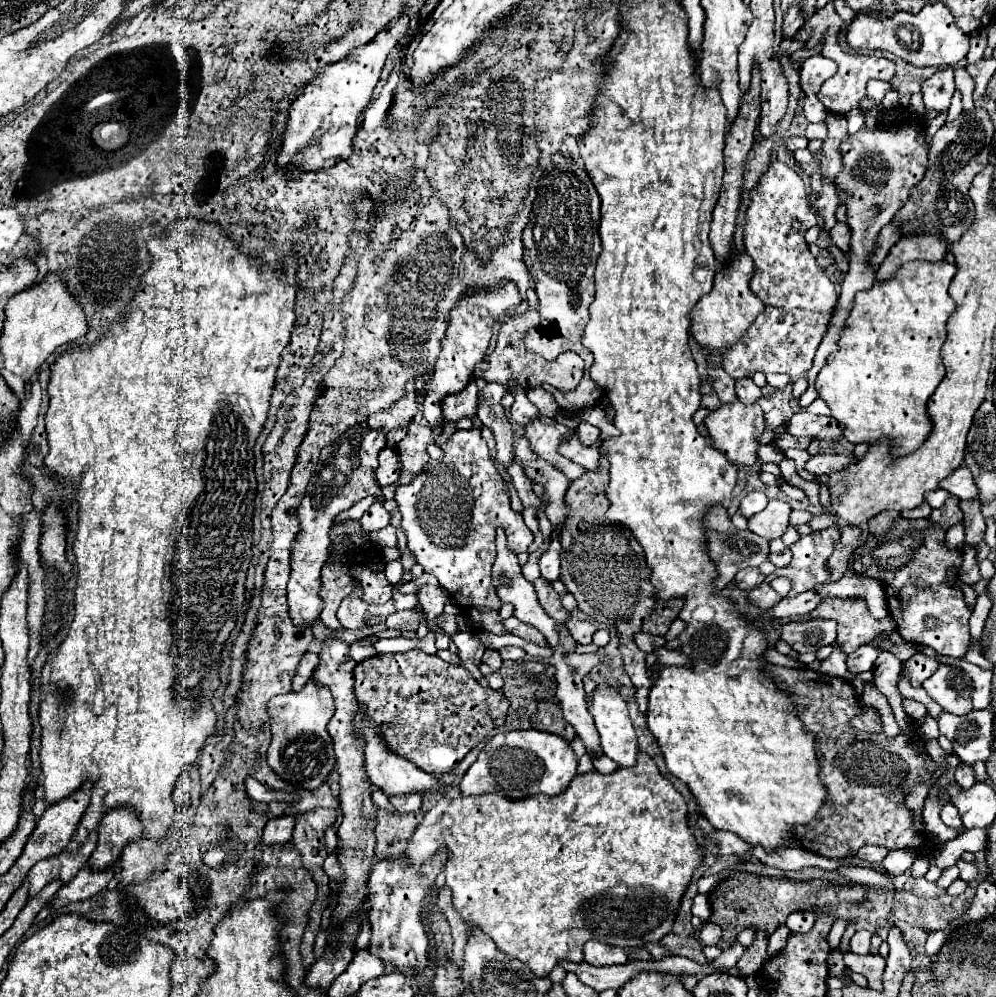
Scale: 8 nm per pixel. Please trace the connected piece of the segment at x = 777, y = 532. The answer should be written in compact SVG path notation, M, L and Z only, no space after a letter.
M772 499L764 511L760 511L756 517L748 519L748 529L752 533L758 533L760 537L764 537L766 541L782 537L788 527L790 511L792 509L788 503L784 503L780 499Z

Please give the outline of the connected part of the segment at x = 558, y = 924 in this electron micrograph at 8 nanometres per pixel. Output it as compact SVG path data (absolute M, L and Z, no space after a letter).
M644 751L638 753L638 761L630 769L616 769L616 773L602 775L596 771L588 771L584 775L576 775L568 789L556 797L548 795L532 795L528 799L506 799L498 793L482 793L482 795L468 795L468 797L456 797L456 799L438 799L438 803L424 815L422 823L416 827L408 849L404 855L408 857L408 863L420 865L428 861L440 845L446 845L452 857L446 863L446 885L452 889L452 899L456 911L462 915L466 923L474 923L482 927L484 933L492 937L492 941L498 945L502 953L506 953L512 959L520 959L526 963L536 977L546 977L554 965L558 965L562 959L580 963L582 961L582 949L586 941L600 941L600 943L612 943L616 947L642 947L646 943L656 943L662 937L666 937L672 931L672 925L676 921L676 913L682 901L682 895L686 893L692 873L700 867L704 859L702 847L696 843L696 837L692 829L688 827L688 807L684 797L674 789L674 785L664 779L652 761L652 757Z

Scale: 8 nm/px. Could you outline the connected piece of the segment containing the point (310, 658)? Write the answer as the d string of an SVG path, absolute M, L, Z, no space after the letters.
M310 651L304 653L304 657L300 659L300 665L296 669L296 677L292 679L292 689L294 691L298 691L298 689L302 689L306 685L306 681L312 677L316 665L318 665L318 655L310 653Z

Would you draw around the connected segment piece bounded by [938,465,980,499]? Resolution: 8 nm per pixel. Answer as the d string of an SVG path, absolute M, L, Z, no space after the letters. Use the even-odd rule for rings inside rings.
M960 465L948 479L940 481L938 487L948 491L950 495L960 497L960 499L976 499L980 493L974 479L972 479L972 473L964 465Z

